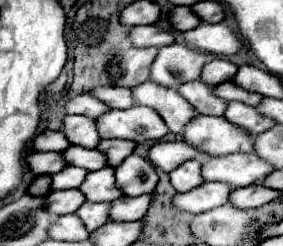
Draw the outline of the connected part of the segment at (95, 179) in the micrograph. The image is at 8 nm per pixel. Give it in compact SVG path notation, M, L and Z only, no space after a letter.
M105 167L101 171L91 171L79 189L87 197L87 201L93 201L93 203L101 203L101 201L111 203L113 199L123 197L121 189L115 185L113 167Z

